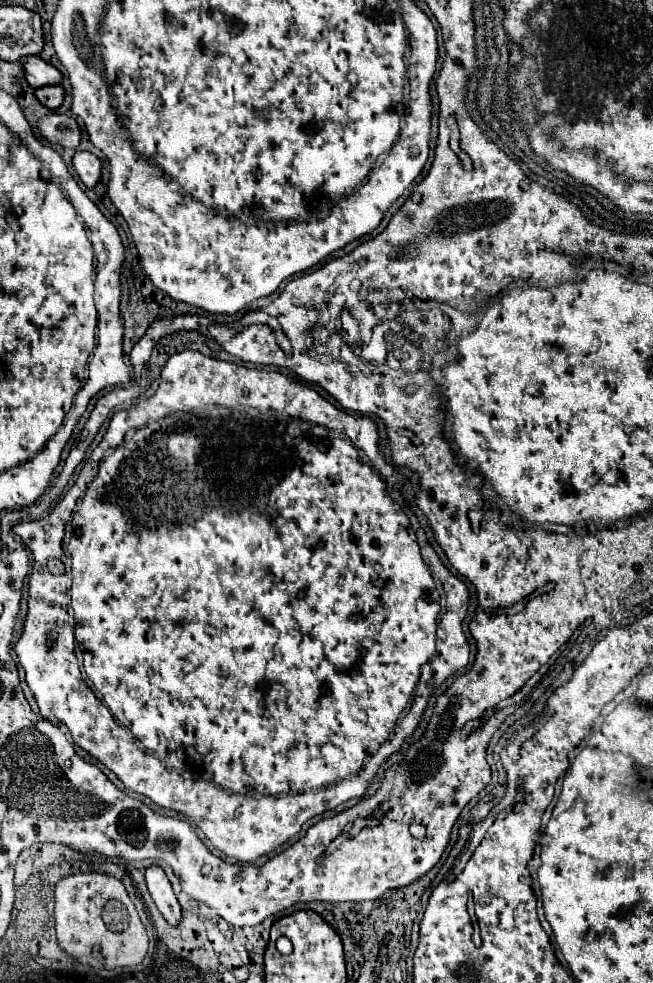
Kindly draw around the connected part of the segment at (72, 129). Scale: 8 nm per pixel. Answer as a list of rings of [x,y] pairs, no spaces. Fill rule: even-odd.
[[[50,113],[38,121],[38,129],[40,129],[40,135],[52,145],[78,147],[80,143],[80,129],[74,117]]]

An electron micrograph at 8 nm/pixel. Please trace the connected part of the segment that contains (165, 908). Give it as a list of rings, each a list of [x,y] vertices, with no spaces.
[[[150,865],[146,869],[146,885],[148,885],[148,891],[150,891],[156,907],[168,919],[168,923],[178,923],[180,905],[178,905],[178,899],[172,891],[172,885],[170,885],[164,869],[158,865]]]

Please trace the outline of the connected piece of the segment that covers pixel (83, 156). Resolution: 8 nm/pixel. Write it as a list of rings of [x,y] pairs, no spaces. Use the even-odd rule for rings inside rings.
[[[78,151],[74,157],[72,157],[72,165],[78,173],[78,177],[82,179],[82,183],[86,187],[94,187],[100,179],[100,169],[102,169],[102,163],[96,155],[88,153],[88,151]]]

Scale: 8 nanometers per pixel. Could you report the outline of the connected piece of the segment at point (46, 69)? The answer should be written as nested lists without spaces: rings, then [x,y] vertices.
[[[26,57],[24,59],[24,77],[30,87],[38,89],[42,85],[58,85],[62,81],[62,75],[56,67],[42,61],[40,57]]]

